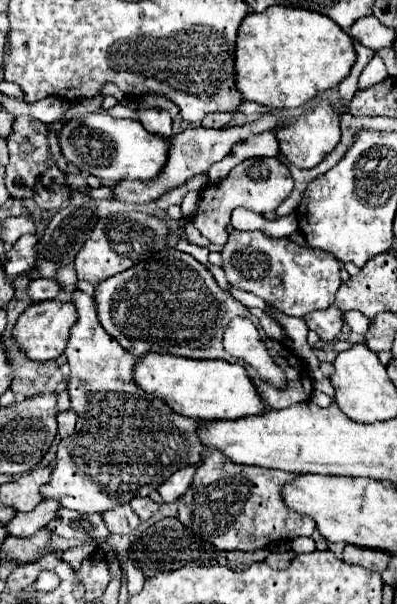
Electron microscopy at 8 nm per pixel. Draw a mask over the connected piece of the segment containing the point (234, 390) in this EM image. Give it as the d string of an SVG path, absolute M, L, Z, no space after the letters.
M147 353L141 361L135 363L135 367L133 367L133 381L135 381L135 383L139 385L139 389L143 389L145 393L157 395L159 399L163 399L175 413L185 415L185 417L191 417L191 419L235 419L235 417L249 417L249 415L261 413L261 411L265 409L265 403L263 403L263 399L255 393L255 387L253 387L251 379L247 377L245 369L243 369L241 365L237 365L237 363L227 363L227 361L219 361L219 359L203 359L203 361L199 361L199 359L185 359L185 357L175 357L175 355L163 355L163 357L159 357L159 353Z

